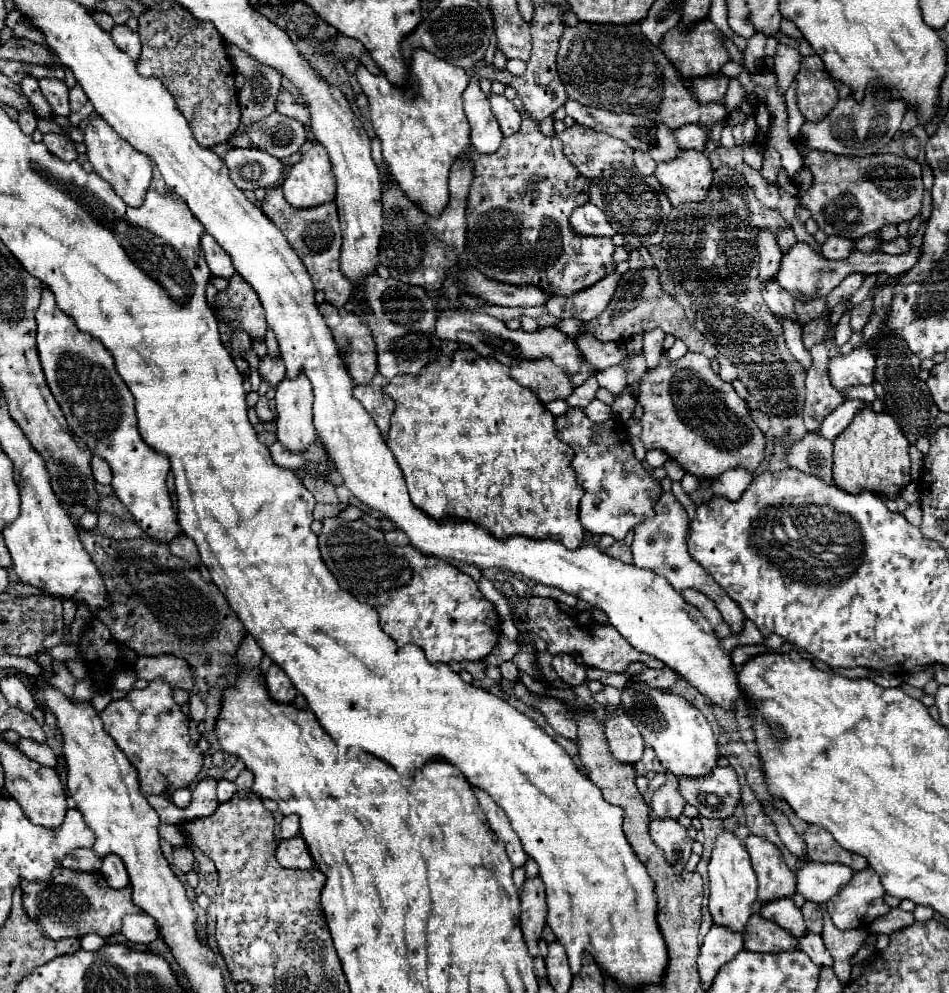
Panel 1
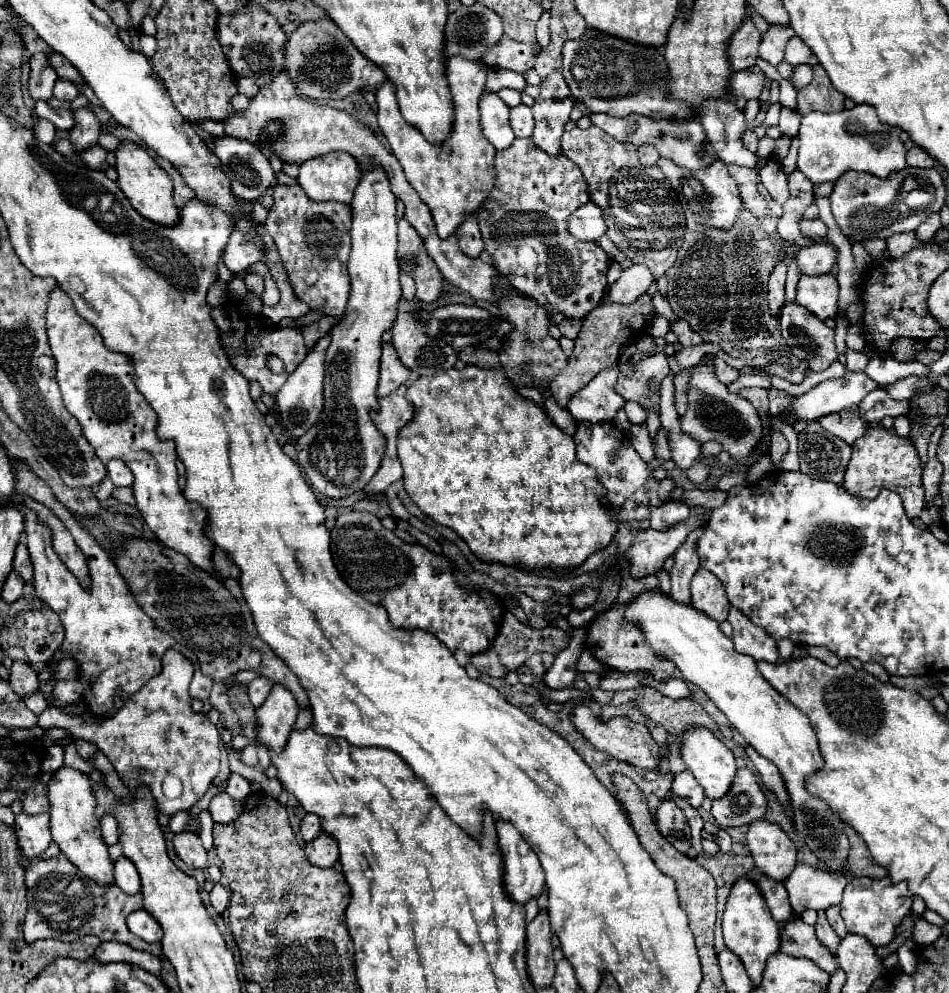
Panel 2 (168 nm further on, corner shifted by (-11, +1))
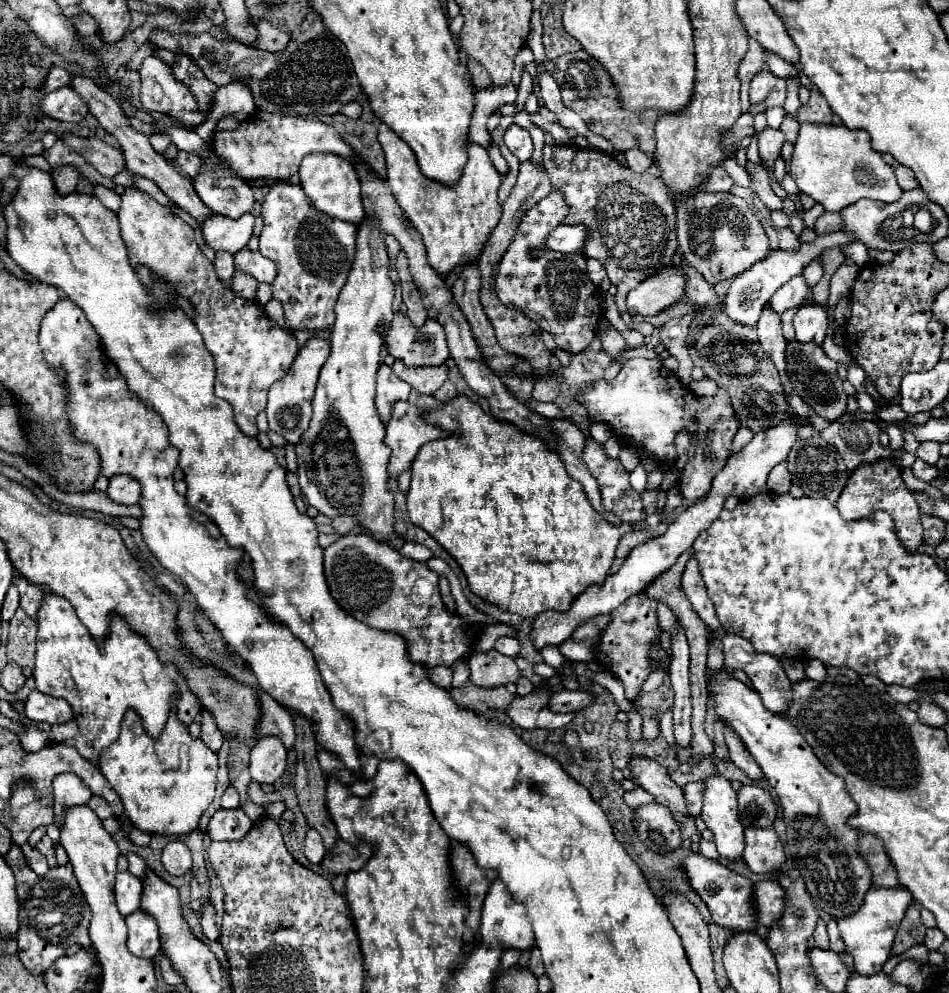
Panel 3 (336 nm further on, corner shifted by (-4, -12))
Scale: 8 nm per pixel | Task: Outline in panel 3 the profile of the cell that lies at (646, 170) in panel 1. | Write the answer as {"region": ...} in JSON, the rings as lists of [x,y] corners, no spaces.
{"region":[[[627,150],[625,152],[625,160],[627,160],[627,164],[629,164],[629,168],[633,170],[633,172],[637,172],[637,174],[643,174],[643,172],[647,172],[649,170],[649,166],[653,164],[653,160],[645,154],[645,152],[641,152],[641,150]]]}

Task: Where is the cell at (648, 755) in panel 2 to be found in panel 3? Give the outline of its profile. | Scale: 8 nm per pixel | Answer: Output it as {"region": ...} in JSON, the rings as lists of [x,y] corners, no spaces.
{"region":[[[633,756],[629,760],[629,768],[635,782],[643,790],[651,792],[655,796],[655,802],[667,806],[671,812],[689,814],[681,788],[671,780],[667,770],[659,762],[647,756]]]}

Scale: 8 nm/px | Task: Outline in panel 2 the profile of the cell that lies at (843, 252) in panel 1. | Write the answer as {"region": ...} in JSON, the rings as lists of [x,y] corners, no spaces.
{"region":[[[814,243],[810,247],[804,247],[798,255],[798,269],[800,275],[824,275],[832,269],[836,261],[836,249],[830,245]]]}

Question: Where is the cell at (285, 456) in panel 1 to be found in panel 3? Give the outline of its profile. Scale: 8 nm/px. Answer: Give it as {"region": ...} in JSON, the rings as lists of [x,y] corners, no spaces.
{"region":[[[365,216],[357,228],[357,246],[355,260],[349,270],[349,278],[337,298],[335,304],[335,324],[331,328],[331,356],[321,368],[315,398],[313,398],[313,418],[303,434],[301,442],[295,446],[297,464],[299,464],[299,486],[309,506],[317,508],[321,514],[331,518],[341,514],[355,514],[359,524],[365,526],[377,540],[385,540],[391,536],[391,546],[399,548],[403,544],[401,538],[395,536],[393,530],[393,494],[387,486],[387,462],[391,456],[391,448],[383,444],[385,424],[379,420],[373,398],[375,398],[375,374],[381,362],[381,348],[385,346],[383,336],[379,334],[381,324],[385,328],[391,326],[393,320],[393,296],[395,282],[389,278],[389,256],[385,240],[379,232],[379,224]]]}

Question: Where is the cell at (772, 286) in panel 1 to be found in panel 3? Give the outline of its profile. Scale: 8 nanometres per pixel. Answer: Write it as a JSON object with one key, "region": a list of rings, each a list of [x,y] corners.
{"region":[[[791,340],[787,344],[787,376],[793,384],[793,390],[823,418],[837,420],[847,408],[847,394],[843,390],[841,378],[837,374],[837,362],[831,360],[825,350],[817,344],[799,344]]]}

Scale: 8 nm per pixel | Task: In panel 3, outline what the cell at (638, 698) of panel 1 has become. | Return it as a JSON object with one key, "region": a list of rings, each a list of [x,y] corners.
{"region":[[[721,774],[707,776],[703,782],[705,792],[701,818],[715,834],[713,842],[719,854],[729,860],[739,860],[743,852],[743,826],[739,824],[737,814],[737,792]]]}

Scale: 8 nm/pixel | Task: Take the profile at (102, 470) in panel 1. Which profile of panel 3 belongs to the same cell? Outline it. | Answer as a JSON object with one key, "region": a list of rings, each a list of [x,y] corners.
{"region":[[[119,474],[119,476],[109,478],[107,496],[113,502],[117,502],[117,504],[137,504],[139,494],[141,494],[141,486],[135,478],[131,478],[127,474]]]}

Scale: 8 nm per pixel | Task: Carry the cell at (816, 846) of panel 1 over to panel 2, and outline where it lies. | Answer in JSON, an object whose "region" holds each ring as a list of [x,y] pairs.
{"region":[[[846,825],[844,831],[850,839],[850,857],[848,857],[846,873],[854,877],[886,877],[888,875],[886,869],[872,859],[864,839],[850,825]]]}

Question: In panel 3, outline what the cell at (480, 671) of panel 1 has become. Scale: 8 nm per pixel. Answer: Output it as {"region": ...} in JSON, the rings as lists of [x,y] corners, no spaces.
{"region":[[[497,650],[489,652],[475,652],[469,658],[471,676],[469,680],[481,688],[497,688],[509,682],[517,682],[519,668],[513,658],[499,654]]]}

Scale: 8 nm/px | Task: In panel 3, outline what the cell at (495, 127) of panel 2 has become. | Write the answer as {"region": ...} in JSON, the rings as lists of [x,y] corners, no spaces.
{"region":[[[491,142],[491,144],[487,146],[487,152],[489,152],[489,158],[491,158],[493,166],[495,166],[501,174],[507,174],[507,172],[509,172],[509,166],[507,166],[507,162],[505,162],[505,158],[503,158],[499,146],[497,146],[495,142]]]}

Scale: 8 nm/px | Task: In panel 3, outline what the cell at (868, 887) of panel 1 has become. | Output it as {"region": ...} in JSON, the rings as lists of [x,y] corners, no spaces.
{"region":[[[897,886],[897,888],[871,888],[857,912],[837,920],[841,938],[845,942],[845,950],[853,956],[857,972],[861,972],[863,976],[871,976],[871,974],[881,972],[883,964],[889,958],[889,950],[893,944],[897,926],[901,924],[907,908],[911,904],[913,904],[913,896],[907,888],[901,888],[901,886]]]}

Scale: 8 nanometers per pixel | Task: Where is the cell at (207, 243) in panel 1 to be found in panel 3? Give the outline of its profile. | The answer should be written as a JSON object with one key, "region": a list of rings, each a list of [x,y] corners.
{"region":[[[241,248],[235,256],[235,268],[241,272],[247,272],[251,276],[255,276],[259,282],[273,282],[277,268],[275,262],[269,258],[263,258],[261,252],[253,252],[249,248]]]}

